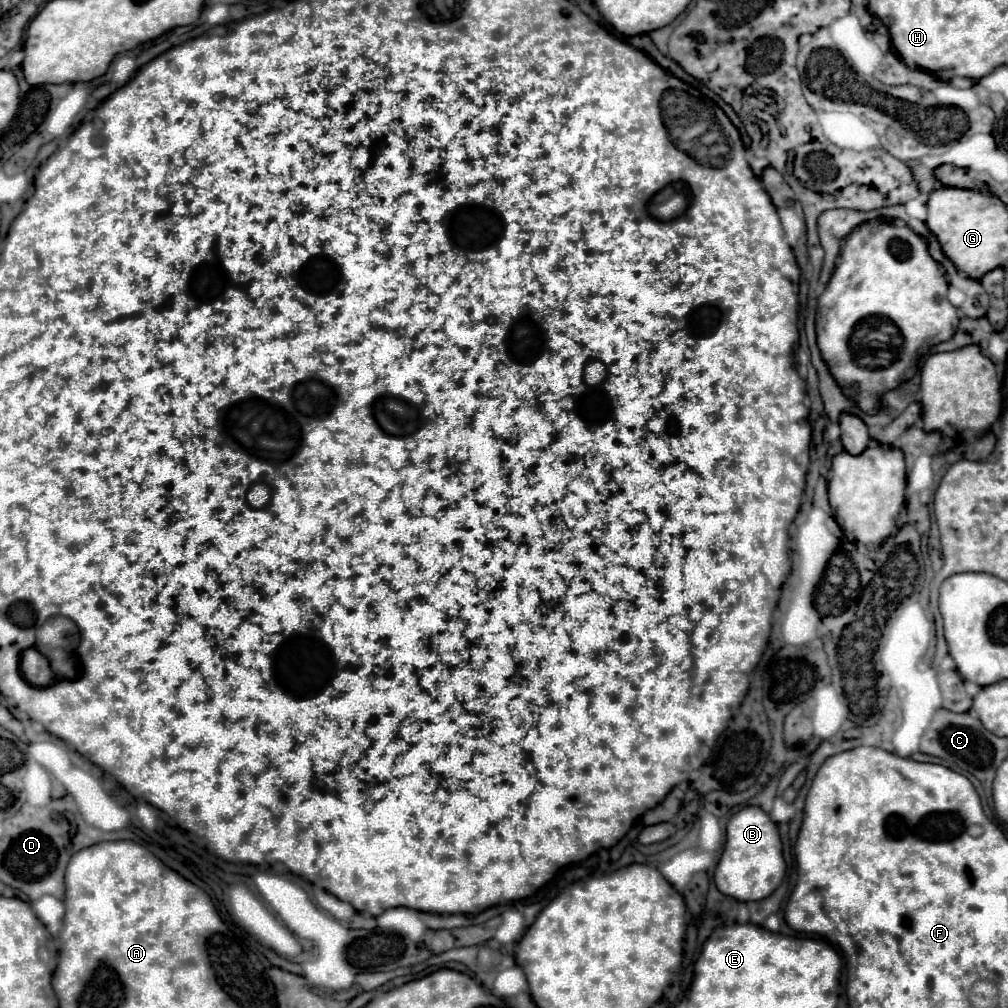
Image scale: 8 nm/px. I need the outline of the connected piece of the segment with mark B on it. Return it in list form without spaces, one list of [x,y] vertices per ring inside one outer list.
[[[745,806],[727,822],[725,850],[715,868],[713,880],[719,892],[739,902],[757,902],[775,892],[785,876],[785,860],[781,852],[781,838],[777,824],[757,806]]]

